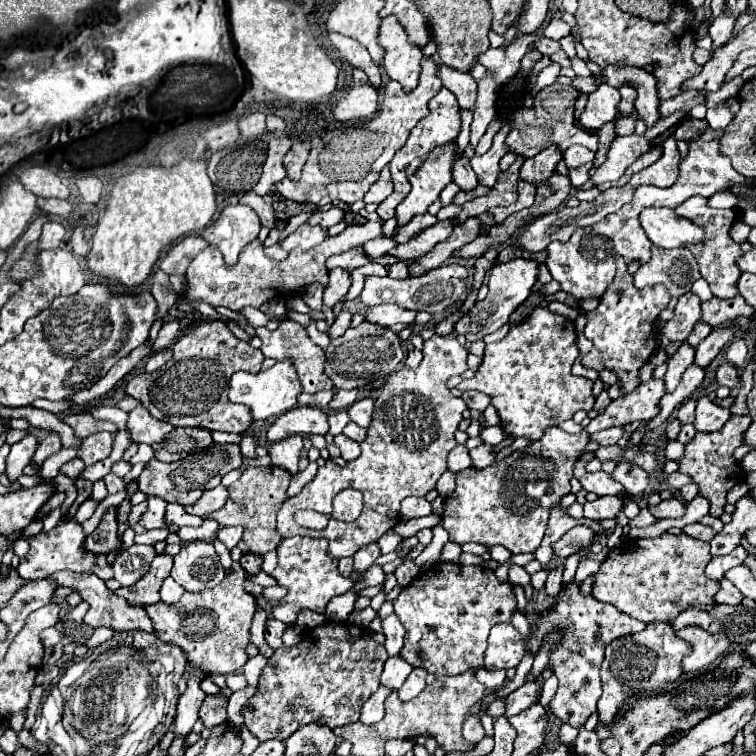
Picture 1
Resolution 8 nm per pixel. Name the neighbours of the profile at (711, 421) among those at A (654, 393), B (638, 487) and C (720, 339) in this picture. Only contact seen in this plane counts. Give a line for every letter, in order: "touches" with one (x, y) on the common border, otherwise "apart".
A: apart
B: apart
C: apart

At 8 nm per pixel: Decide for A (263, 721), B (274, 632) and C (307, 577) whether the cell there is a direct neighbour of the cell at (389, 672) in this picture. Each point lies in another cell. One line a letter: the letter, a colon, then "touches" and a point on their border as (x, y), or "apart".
A: touches (382, 670)
B: apart
C: apart

